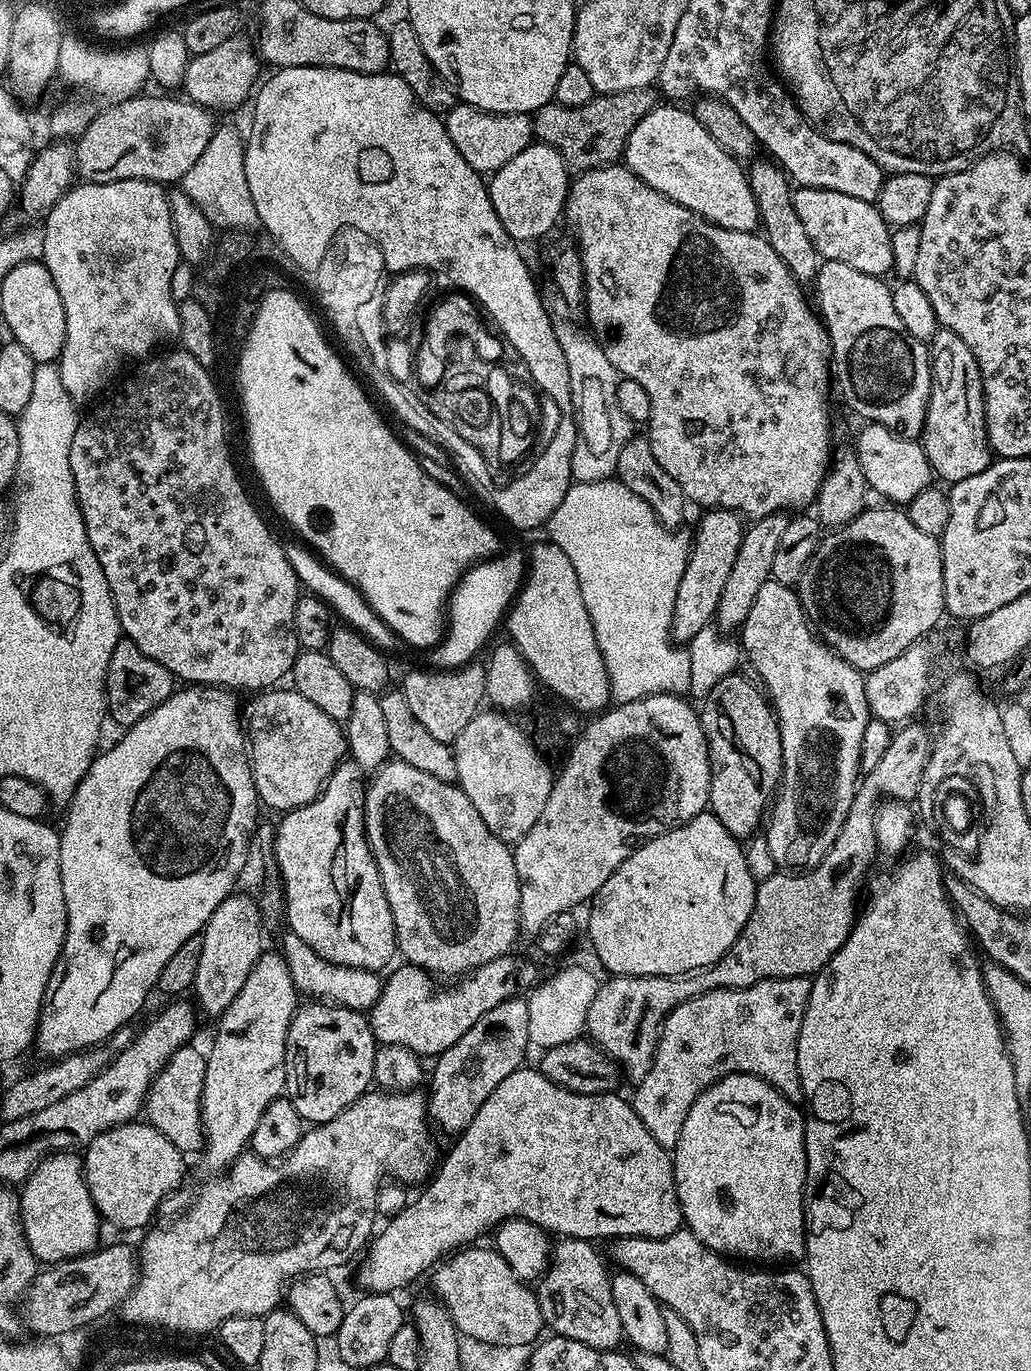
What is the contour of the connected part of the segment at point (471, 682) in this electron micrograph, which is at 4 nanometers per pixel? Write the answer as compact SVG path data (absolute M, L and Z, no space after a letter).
M479 662L467 663L452 671L425 670L426 672L408 672L404 676L402 691L410 706L410 714L426 726L426 730L438 742L452 744L466 730L470 718L481 711L486 697L486 667Z

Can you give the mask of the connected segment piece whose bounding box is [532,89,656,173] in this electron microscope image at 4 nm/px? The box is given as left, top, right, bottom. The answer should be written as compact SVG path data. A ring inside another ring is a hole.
M649 89L628 93L598 94L586 106L578 108L562 107L552 101L533 113L533 117L540 120L540 128L532 128L533 137L543 142L544 120L552 120L552 124L548 124L548 132L556 132L556 124L560 124L560 116L556 116L556 112L568 112L568 116L564 116L564 120L568 120L568 124L564 124L564 128L568 128L568 144L556 144L556 140L549 140L546 144L562 154L564 163L569 169L581 173L617 163L624 153L624 144L630 136L630 131L651 108L655 107L656 100L653 94L655 93Z

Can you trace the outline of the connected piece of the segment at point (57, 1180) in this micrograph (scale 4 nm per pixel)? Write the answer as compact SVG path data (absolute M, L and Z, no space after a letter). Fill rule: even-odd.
M56 1150L41 1160L31 1176L24 1181L19 1189L20 1217L24 1223L24 1233L28 1239L30 1250L36 1255L37 1261L44 1266L55 1266L64 1260L74 1260L78 1256L86 1256L96 1251L100 1240L100 1224L102 1217L94 1198L84 1181L84 1162L75 1151Z

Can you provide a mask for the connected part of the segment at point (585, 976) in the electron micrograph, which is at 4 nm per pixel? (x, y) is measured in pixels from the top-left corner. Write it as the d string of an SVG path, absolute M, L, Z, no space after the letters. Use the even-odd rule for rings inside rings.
M572 964L569 968L560 968L553 976L547 976L531 989L527 997L530 1010L530 1030L528 1039L540 1050L562 1046L562 1042L581 1039L585 1035L586 1014L590 1014L590 1002L601 986L601 981L588 968Z

